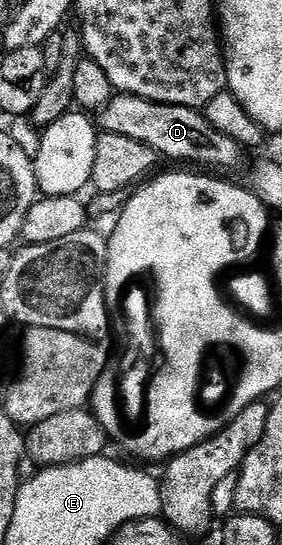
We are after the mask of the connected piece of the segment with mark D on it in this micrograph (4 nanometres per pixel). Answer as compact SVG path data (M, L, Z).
M115 94L114 100L103 111L97 112L96 123L102 131L108 133L120 133L120 137L132 137L132 141L140 141L148 145L153 151L157 151L163 160L175 159L178 165L190 165L186 163L199 163L199 168L214 169L219 167L222 171L230 171L242 163L244 149L232 137L224 137L220 129L212 129L208 125L205 114L201 110L180 105L168 105L167 103L153 103L135 95Z

